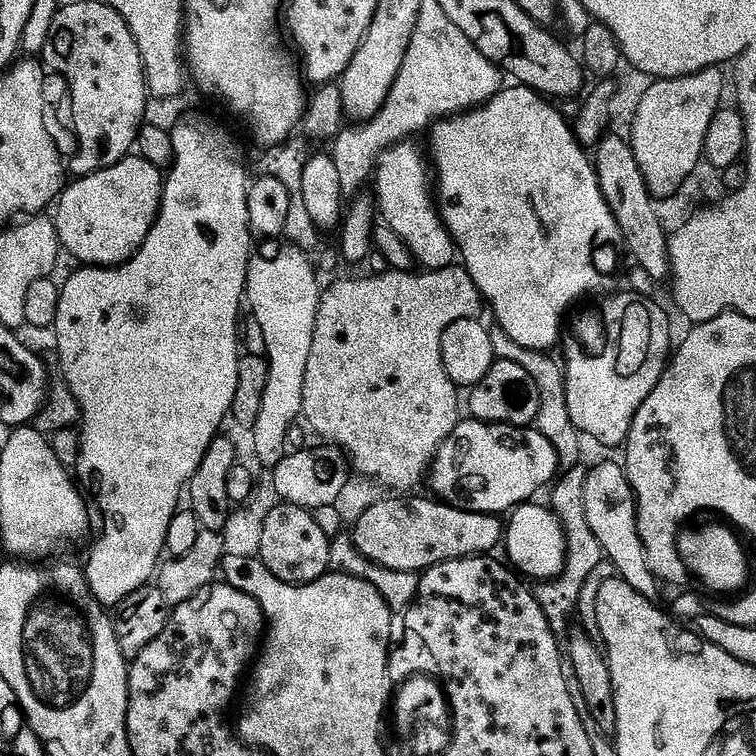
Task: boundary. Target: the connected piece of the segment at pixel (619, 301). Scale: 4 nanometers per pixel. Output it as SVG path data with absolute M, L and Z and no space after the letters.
M620 292L617 296L611 296L609 295L607 297L609 300L604 304L604 316L600 312L584 312L577 318L576 325L572 328L573 334L576 335L576 340L565 339L562 344L562 349L564 348L562 367L564 370L564 385L566 386L566 406L570 406L570 418L574 422L574 426L587 439L589 436L590 439L597 440L598 443L605 444L608 448L618 447L617 449L619 449L628 439L630 426L634 422L634 414L638 414L642 402L646 402L646 398L650 398L654 386L658 386L658 382L662 378L665 368L668 366L670 353L674 348L674 340L672 344L672 324L668 321L667 314L654 301L647 300L646 297L639 296L636 292Z

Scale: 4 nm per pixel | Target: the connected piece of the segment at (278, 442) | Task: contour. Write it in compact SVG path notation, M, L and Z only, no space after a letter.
M293 246L286 248L285 252L269 260L256 258L248 265L246 304L252 307L252 316L260 327L260 336L264 339L263 351L268 361L266 390L263 391L262 406L252 427L256 440L255 461L265 470L276 468L284 460L290 428L303 413L306 362L310 362L310 346L314 342L314 326L322 291L322 284L316 281L316 272L308 261L311 260L309 253Z

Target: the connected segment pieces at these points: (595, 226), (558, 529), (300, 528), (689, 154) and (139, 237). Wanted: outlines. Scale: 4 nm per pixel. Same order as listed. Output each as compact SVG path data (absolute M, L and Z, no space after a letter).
M505 86L492 100L486 101L471 110L463 111L459 114L450 115L447 118L438 119L431 125L430 133L432 137L429 138L428 144L432 147L432 160L430 156L430 164L434 169L434 188L438 193L438 211L440 213L440 219L443 220L445 226L448 228L448 233L451 234L455 247L458 249L458 256L462 259L462 267L468 271L470 278L474 278L474 282L478 286L483 303L492 307L492 312L496 315L495 323L506 334L510 334L510 338L514 338L514 342L521 343L522 346L526 346L530 350L538 350L539 352L548 352L552 350L552 347L559 345L562 340L560 336L560 327L564 324L564 315L579 302L583 296L592 296L595 292L607 293L608 287L612 284L612 275L616 272L616 267L620 264L620 252L624 242L622 234L618 230L618 222L614 222L614 214L610 214L610 206L606 206L606 198L602 198L602 190L598 186L598 178L596 177L595 163L590 159L589 153L581 146L580 141L576 139L576 133L570 120L567 120L554 105L548 104L549 97L533 90L533 88L526 88L523 86Z
M529 502L512 509L508 518L510 522L508 520L503 529L502 548L508 552L507 559L517 573L525 577L533 576L536 582L551 582L565 571L568 539L565 538L564 528L555 511L536 503Z
M283 502L269 507L264 513L261 526L260 552L258 558L284 584L309 584L329 575L332 559L329 533L318 526L316 516L307 508L299 508Z
M719 67L707 68L689 76L679 76L673 80L653 79L652 84L640 96L640 105L635 105L632 120L632 136L630 143L638 158L638 166L646 178L648 188L653 197L672 196L680 187L688 183L691 172L704 160L704 143L706 130L710 130L710 122L714 122L714 114L720 111L724 96L724 76Z
M130 154L114 166L73 179L60 193L54 208L61 249L84 266L115 268L124 264L146 242L163 193L161 169L139 154Z

